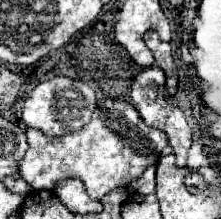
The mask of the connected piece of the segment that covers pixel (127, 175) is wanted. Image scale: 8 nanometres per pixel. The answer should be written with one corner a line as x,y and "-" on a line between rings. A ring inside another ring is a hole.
112,100
110,104
96,106
86,128
60,138
50,138
34,128
26,128
26,136
28,152
20,162
20,176
34,190
52,190
66,178
78,178
84,182
88,196
96,200
114,188
126,188
130,182
138,180
148,166
156,164
168,144
166,134
146,126
138,110
126,100

